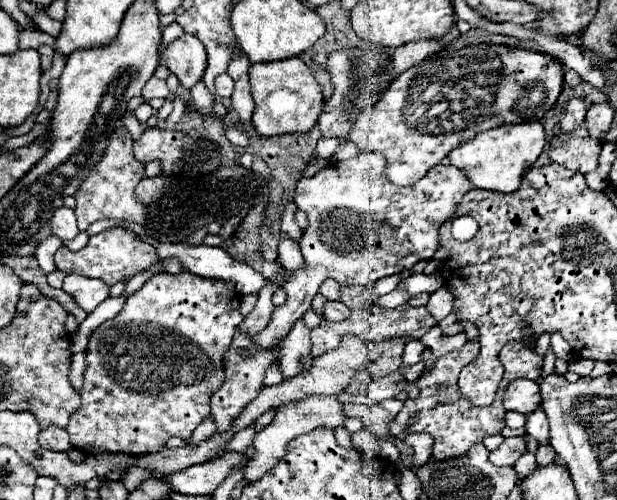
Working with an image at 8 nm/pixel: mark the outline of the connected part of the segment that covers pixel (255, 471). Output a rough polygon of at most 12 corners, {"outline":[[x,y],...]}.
{"outline":[[310,394],[278,408],[254,438],[244,484],[262,478],[288,442],[344,426],[338,396]]}

